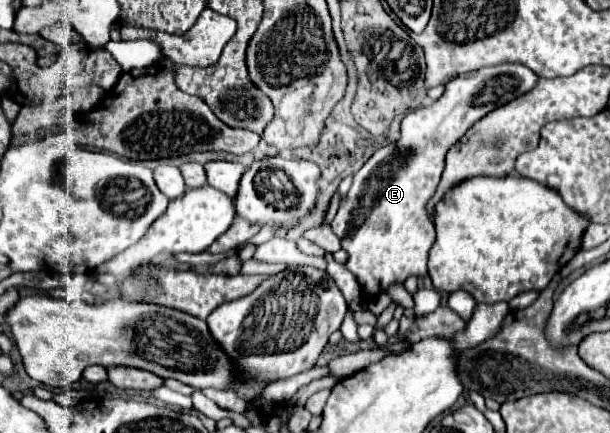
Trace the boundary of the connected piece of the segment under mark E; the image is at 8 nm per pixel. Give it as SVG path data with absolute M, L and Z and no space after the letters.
M501 63L455 77L447 83L441 99L405 115L401 121L401 139L395 143L393 155L391 147L381 147L353 175L349 195L331 221L331 229L349 253L345 267L357 277L365 301L385 293L395 281L403 283L409 275L419 277L427 273L435 227L427 219L425 203L439 185L447 149L457 143L475 121L495 107L525 95L537 81L539 75L523 63Z

